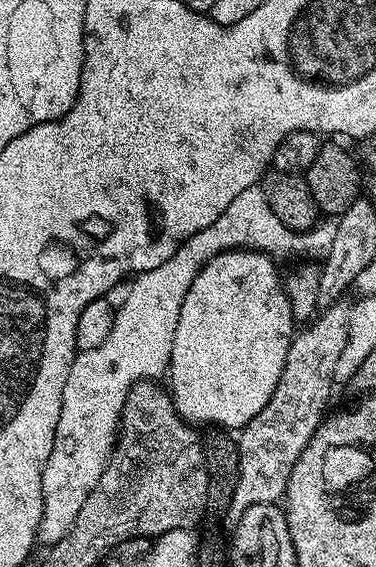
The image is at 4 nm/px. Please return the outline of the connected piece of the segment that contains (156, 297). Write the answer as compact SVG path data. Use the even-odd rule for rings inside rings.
M260 187L245 189L232 199L232 203L228 203L224 215L220 215L216 223L204 227L204 231L196 231L196 235L189 237L172 259L164 259L160 267L152 267L152 271L144 271L131 280L128 299L122 307L114 310L112 332L100 347L75 353L72 367L68 370L52 455L48 455L48 463L42 469L44 515L38 528L39 546L55 545L68 535L76 523L76 515L80 515L80 507L84 507L84 499L88 499L92 487L100 483L100 475L104 475L104 467L109 463L114 442L118 439L118 426L122 423L130 388L143 379L167 376L180 307L199 271L217 253L243 247L257 249L275 259L324 259L328 251L332 251L337 230L337 224L330 219L319 220L308 231L284 227L284 223L276 219L272 207L268 207L268 199L264 199L264 191Z

